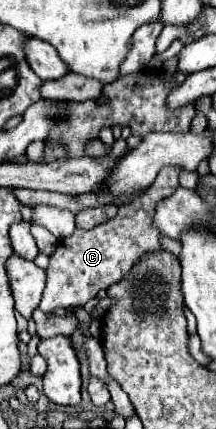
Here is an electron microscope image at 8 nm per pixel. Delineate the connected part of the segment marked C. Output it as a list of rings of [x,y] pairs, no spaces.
[[[165,166],[159,170],[153,186],[149,186],[143,194],[133,198],[127,204],[121,204],[115,218],[99,224],[91,230],[75,228],[75,232],[63,238],[57,244],[57,250],[51,254],[51,262],[47,266],[47,286],[43,290],[43,300],[39,308],[43,312],[51,312],[55,308],[83,306],[87,300],[95,298],[99,290],[107,290],[117,284],[145,252],[161,250],[161,230],[155,226],[155,206],[173,194],[179,186],[179,168]]]

